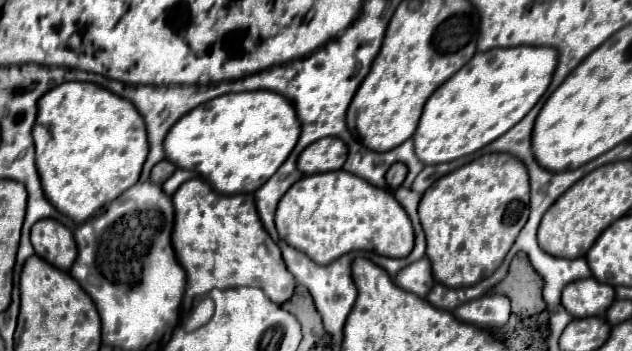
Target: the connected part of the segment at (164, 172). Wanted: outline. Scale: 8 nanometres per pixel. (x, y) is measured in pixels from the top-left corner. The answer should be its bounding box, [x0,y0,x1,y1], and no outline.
[150,159,176,185]

